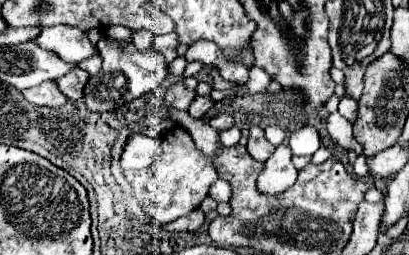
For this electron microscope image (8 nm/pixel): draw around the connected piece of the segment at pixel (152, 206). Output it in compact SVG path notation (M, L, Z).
M172 129L162 133L162 157L158 163L154 163L148 169L142 171L128 171L126 177L136 193L136 199L140 201L144 213L148 213L156 223L166 225L170 221L176 221L182 215L188 215L194 211L202 199L208 195L210 185L218 179L214 165L210 159L200 153L186 129Z

